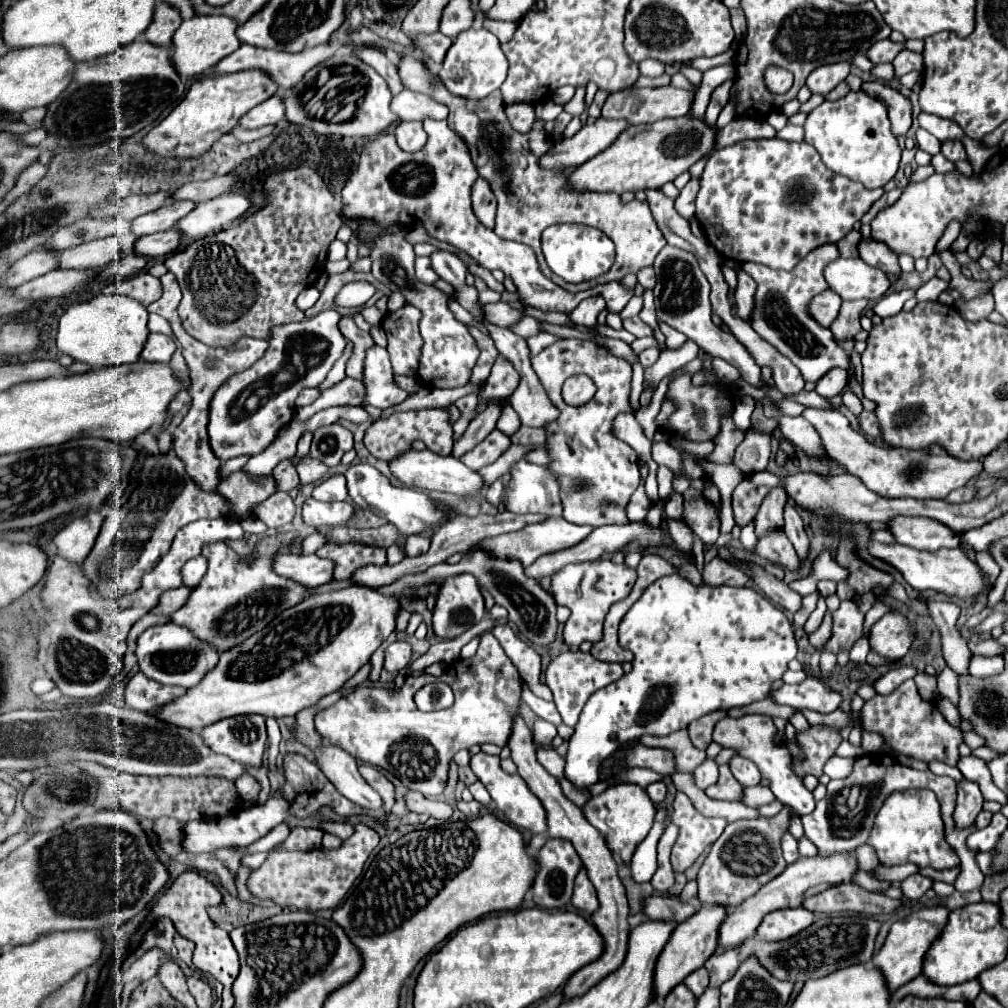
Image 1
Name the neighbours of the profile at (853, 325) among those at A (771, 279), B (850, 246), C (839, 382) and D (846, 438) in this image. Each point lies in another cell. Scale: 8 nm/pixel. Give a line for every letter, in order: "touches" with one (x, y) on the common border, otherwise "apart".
A: touches (833, 335)
B: apart
C: apart
D: apart

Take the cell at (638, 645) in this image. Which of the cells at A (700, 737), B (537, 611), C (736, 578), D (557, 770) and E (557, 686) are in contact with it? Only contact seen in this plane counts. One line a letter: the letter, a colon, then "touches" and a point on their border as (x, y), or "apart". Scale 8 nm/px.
A: touches (705, 714)
B: apart
C: touches (725, 584)
D: touches (564, 767)
E: touches (592, 694)

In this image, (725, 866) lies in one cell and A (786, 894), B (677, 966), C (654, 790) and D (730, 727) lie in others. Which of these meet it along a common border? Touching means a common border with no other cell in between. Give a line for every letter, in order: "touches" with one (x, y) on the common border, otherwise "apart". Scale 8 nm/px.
A: touches (760, 887)
B: touches (716, 905)
C: apart
D: touches (788, 806)

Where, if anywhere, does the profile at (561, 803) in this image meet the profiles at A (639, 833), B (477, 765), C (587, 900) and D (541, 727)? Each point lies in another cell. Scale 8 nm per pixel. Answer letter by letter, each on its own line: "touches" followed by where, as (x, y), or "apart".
A: touches (602, 836)
B: touches (538, 800)
C: touches (594, 888)
D: touches (532, 739)

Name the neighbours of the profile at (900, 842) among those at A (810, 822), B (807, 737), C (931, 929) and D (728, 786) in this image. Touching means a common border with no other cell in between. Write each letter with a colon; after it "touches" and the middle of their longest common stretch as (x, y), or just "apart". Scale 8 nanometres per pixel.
A: touches (939, 809)
B: apart
C: apart
D: apart

